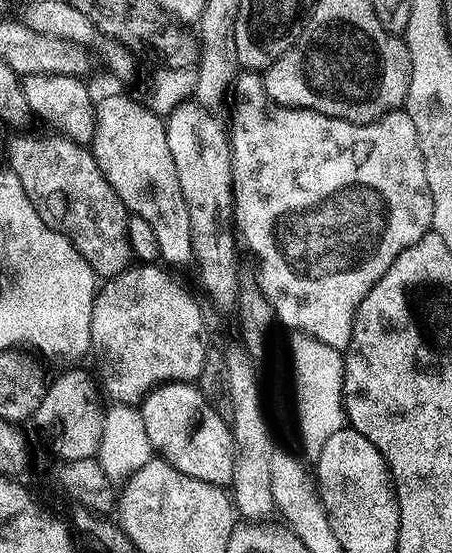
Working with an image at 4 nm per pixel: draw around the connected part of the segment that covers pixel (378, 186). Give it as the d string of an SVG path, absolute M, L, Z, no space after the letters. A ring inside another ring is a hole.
M242 72L239 73L238 79L234 81L232 87L232 102L234 98L234 111L230 114L230 124L228 122L228 135L230 141L230 154L231 154L231 180L233 182L233 225L236 227L236 234L243 242L246 241L246 246L252 253L258 257L258 283L256 283L257 289L260 291L263 298L266 300L267 306L274 311L275 319L279 323L283 322L287 326L287 331L297 332L300 334L307 334L310 338L315 338L317 342L322 343L328 348L333 350L345 351L346 345L350 343L350 337L352 336L352 324L354 323L354 317L356 312L360 308L360 304L364 300L364 296L368 296L368 292L376 284L376 280L380 280L384 276L384 272L388 272L388 268L392 268L392 260L396 260L396 256L400 256L400 252L404 252L404 248L408 248L412 244L416 244L416 240L420 240L420 236L431 233L434 217L432 216L432 208L434 207L434 201L432 200L432 192L428 188L428 172L424 168L424 152L420 148L420 136L416 132L416 124L412 124L412 116L406 114L405 109L399 108L390 111L389 114L385 114L382 118L379 118L376 122L345 122L339 118L331 118L327 114L321 114L315 110L294 110L290 106L278 106L268 96L268 92L264 88L261 77L254 72Z

